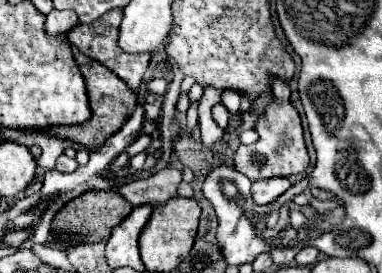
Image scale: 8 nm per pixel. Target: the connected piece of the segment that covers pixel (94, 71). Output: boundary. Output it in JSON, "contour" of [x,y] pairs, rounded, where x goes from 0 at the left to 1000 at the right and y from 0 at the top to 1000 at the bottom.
{"contour":[[[236,220],[230,234],[209,242],[209,264],[220,278],[225,300],[225,330],[230,330],[230,366],[236,366],[236,403],[241,403],[241,432],[220,454],[199,454],[199,462],[141,462],[141,469],[79,469],[79,476],[58,476],[58,484],[99,484],[99,491],[126,491],[157,513],[188,513],[199,527],[225,535],[230,549],[246,549],[257,535],[272,527],[277,505],[288,505],[298,484],[309,484],[319,469],[319,454],[346,425],[351,396],[356,396],[356,344],[340,337],[319,293],[309,278],[298,278],[298,264],[288,264],[277,242]]]}

